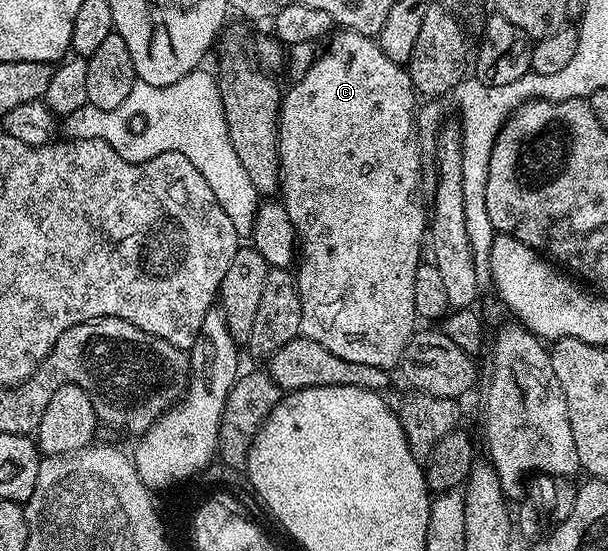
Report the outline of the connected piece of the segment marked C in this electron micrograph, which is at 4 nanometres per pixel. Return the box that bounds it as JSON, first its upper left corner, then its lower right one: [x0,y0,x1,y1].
[276,29,426,370]

